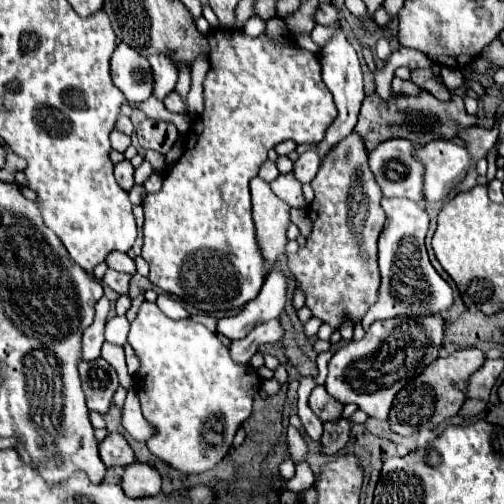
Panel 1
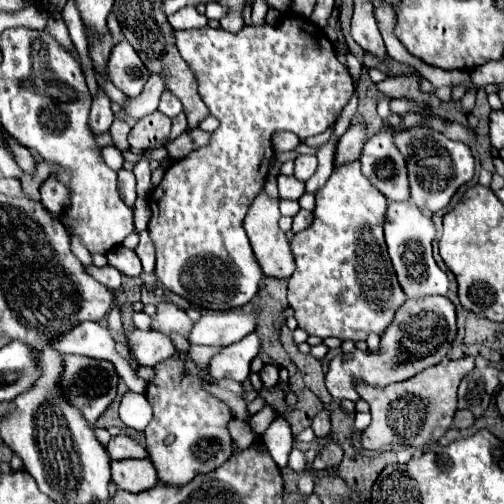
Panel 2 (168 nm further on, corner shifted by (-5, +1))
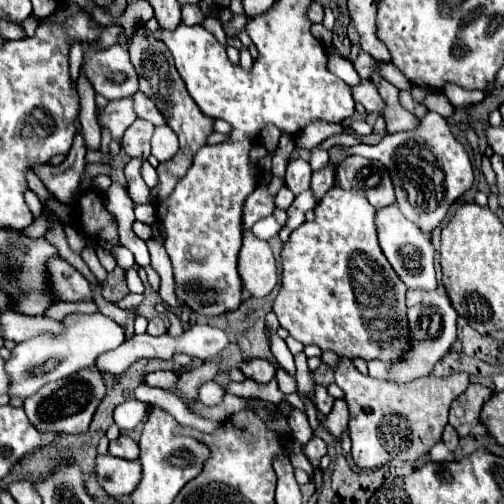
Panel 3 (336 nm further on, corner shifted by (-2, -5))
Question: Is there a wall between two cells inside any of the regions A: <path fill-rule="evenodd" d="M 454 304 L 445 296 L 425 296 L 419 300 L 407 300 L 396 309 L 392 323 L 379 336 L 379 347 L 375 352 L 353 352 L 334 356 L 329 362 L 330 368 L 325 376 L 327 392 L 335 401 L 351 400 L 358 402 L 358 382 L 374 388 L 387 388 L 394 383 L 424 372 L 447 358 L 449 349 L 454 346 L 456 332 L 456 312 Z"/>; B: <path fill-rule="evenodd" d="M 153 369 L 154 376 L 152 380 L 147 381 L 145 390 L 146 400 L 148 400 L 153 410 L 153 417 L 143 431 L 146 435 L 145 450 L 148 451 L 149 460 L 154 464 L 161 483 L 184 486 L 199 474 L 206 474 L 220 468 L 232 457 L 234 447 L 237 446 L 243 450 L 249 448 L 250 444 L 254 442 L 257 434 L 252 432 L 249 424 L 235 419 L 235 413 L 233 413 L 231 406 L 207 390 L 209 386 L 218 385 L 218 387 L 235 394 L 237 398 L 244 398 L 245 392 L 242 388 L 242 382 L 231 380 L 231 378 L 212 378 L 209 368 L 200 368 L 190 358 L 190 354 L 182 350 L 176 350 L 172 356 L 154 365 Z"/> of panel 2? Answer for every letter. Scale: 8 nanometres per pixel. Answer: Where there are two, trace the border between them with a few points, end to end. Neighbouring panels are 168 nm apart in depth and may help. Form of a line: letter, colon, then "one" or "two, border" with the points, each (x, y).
A: one
B: two, border (234, 419), (227, 425), (227, 429), (235, 446)

